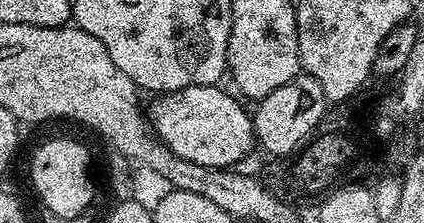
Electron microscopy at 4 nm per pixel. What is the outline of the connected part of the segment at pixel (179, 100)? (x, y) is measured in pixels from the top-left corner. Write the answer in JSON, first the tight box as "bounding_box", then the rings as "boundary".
{"bounding_box":[148,85,255,168],"boundary":[[[221,85],[213,86],[189,86],[183,90],[171,90],[155,97],[151,106],[148,106],[148,121],[158,139],[184,160],[192,160],[192,164],[201,166],[221,166],[234,168],[241,158],[250,154],[250,149],[255,149],[254,119],[249,109],[245,110],[243,103],[237,98],[228,96],[228,92],[222,90]]]}

